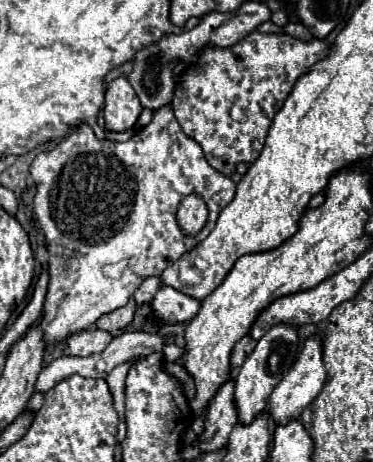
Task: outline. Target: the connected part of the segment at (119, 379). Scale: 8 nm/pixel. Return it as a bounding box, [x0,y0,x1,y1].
[105,361,133,419]

